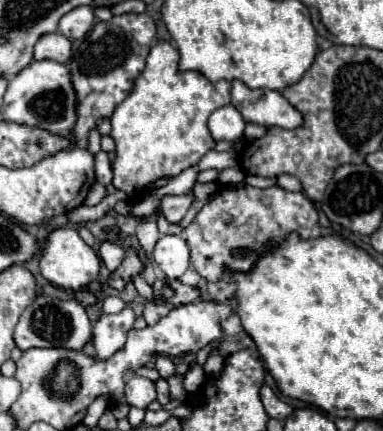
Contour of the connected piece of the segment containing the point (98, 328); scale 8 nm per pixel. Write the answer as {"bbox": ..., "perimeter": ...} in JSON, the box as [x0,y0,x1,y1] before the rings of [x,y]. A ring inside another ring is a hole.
{"bbox":[93,306,135,360],"perimeter":[[[125,306],[119,314],[103,316],[97,320],[93,326],[93,340],[95,340],[95,350],[97,358],[107,360],[111,358],[127,340],[127,332],[133,328],[135,314],[131,306]]]}

